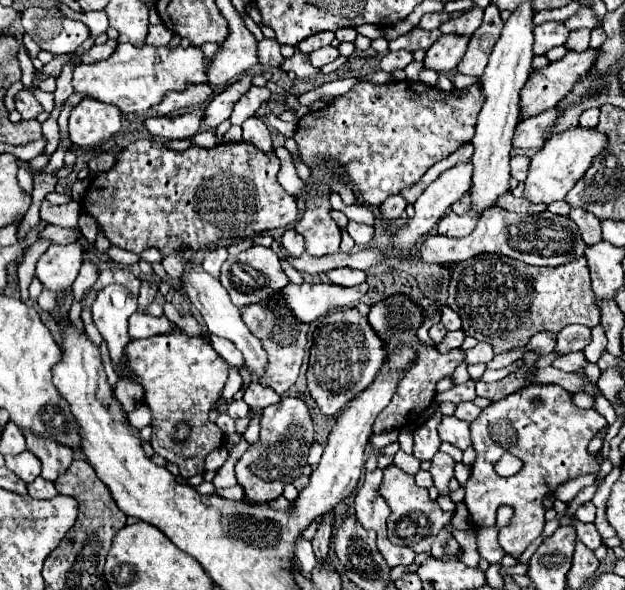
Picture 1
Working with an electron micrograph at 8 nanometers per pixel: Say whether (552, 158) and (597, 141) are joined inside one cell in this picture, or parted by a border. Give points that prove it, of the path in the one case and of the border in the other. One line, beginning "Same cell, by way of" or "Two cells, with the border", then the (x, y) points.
Same cell, by way of (553, 154)

